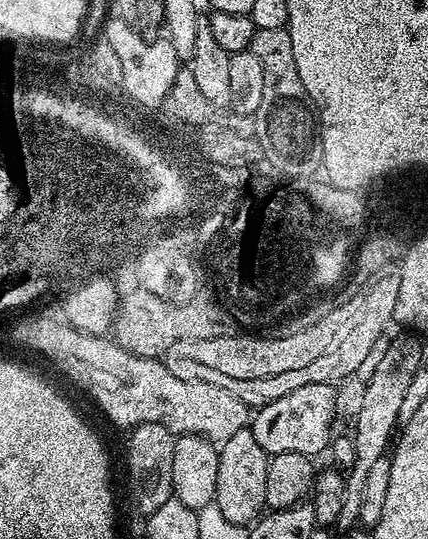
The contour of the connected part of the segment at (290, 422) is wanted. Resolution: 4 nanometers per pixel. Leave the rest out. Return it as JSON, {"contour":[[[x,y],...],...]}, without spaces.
{"contour":[[[333,383],[309,384],[300,386],[296,390],[287,391],[280,398],[271,400],[269,404],[261,405],[253,413],[252,431],[254,437],[265,452],[270,456],[276,454],[304,454],[305,456],[317,457],[317,452],[322,452],[326,448],[326,443],[330,440],[330,427],[334,424],[334,411],[338,408],[338,392],[334,389]]]}

